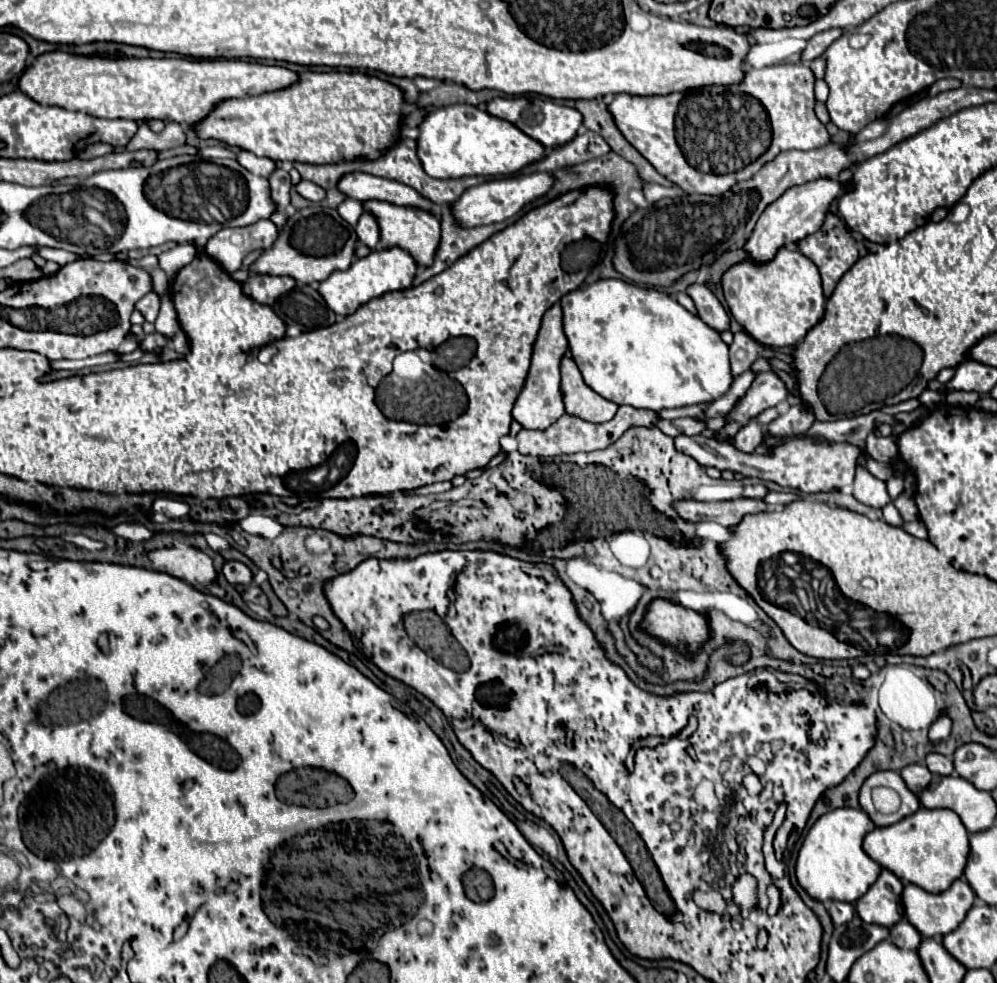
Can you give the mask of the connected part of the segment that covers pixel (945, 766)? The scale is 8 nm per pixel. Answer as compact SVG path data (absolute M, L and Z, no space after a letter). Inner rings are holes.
M932 752L932 754L926 756L926 766L928 766L928 770L932 774L938 774L938 776L952 776L954 774L952 762L946 756L936 754L936 752Z

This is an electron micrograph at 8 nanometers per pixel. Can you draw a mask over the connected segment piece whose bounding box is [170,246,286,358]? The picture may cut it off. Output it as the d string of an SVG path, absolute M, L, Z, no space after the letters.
M196 246L194 260L178 270L178 274L174 276L172 286L170 286L170 296L172 296L176 314L178 314L180 328L184 332L184 336L188 338L190 352L196 358L208 358L208 356L216 356L222 352L250 352L254 348L262 348L262 346L272 344L286 336L286 324L272 310L272 306L258 304L256 300L246 296L242 292L242 284L232 280L232 276L220 264L214 264L214 260L210 260L210 256L206 256L204 246Z

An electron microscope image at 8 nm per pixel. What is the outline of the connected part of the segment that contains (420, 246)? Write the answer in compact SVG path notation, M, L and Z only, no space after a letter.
M380 200L364 202L364 208L368 212L372 212L380 224L380 248L384 248L384 250L386 248L402 248L414 258L416 266L420 266L420 268L434 264L434 256L436 256L438 240L440 240L440 220L438 218L434 218L428 212L394 206L394 204L380 202Z

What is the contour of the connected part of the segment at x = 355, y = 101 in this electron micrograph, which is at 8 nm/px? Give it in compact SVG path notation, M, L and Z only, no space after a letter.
M302 72L298 82L288 88L264 92L248 98L230 98L218 102L210 114L192 126L198 138L218 140L228 146L248 150L256 156L282 162L308 162L308 164L336 164L340 160L354 158L376 158L400 136L402 118L402 92L380 78L362 72Z

